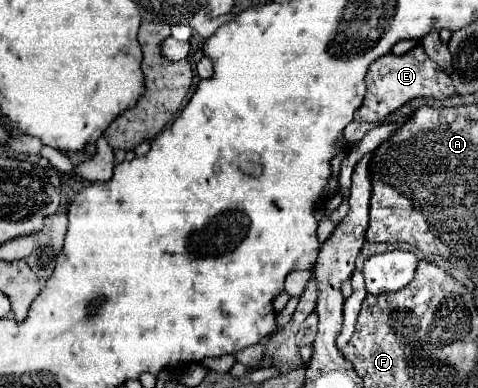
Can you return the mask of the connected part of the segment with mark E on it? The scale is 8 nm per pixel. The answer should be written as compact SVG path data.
M415 47L405 55L385 55L369 67L369 73L365 77L367 83L367 95L363 99L363 105L359 109L359 117L363 121L385 121L393 111L403 107L413 97L451 97L455 93L451 77L441 71L435 61L427 57L423 47Z

